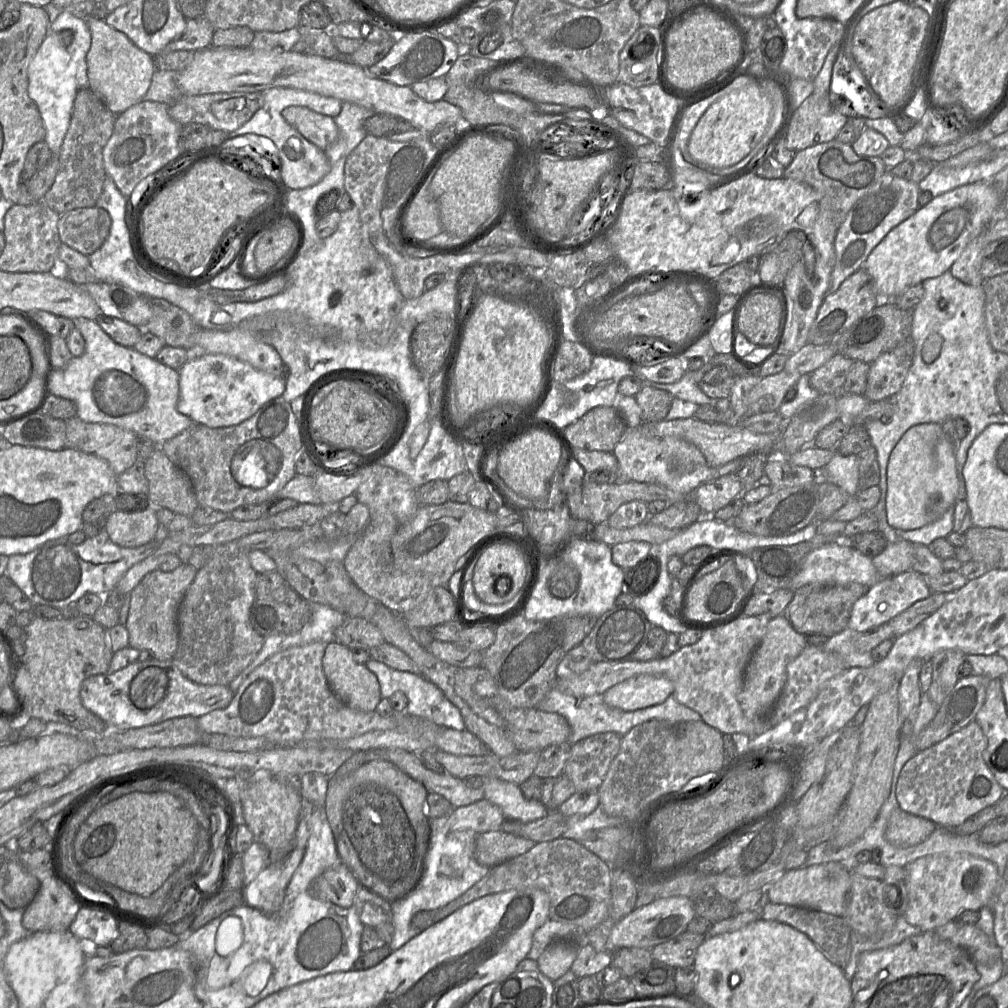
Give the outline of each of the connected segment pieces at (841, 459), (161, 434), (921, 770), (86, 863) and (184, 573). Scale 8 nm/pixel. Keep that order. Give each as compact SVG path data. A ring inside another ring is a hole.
M836 453L831 461L818 472L818 481L836 484L849 496L858 492L859 460L857 455Z
M73 319L85 340L85 351L63 369L51 369L46 379L47 394L75 403L76 416L87 423L112 424L147 438L158 447L193 425L177 410L179 373L156 358L116 343L95 320Z
M971 722L944 740L917 752L903 766L896 785L896 799L899 806L906 812L931 820L940 827L956 827L988 806L994 806L1005 795L987 767L983 752L987 747L980 725Z
M131 793L101 805L83 822L75 838L74 857L94 878L149 896L193 855L198 831L192 812L173 794Z
M182 564L170 572L155 570L146 574L128 594L130 608L125 626L130 647L150 651L157 660L172 660L179 643L178 609L197 571L188 564Z

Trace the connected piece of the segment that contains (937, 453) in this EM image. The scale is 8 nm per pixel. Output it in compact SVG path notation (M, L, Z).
M941 424L911 427L892 450L886 476L886 516L894 529L921 528L953 507L957 499L965 500L963 476L957 472L955 444Z

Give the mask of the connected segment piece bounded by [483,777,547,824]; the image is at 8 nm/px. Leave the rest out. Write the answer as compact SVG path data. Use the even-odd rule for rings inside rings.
M496 777L484 778L484 798L502 810L505 819L523 824L540 819L547 814L547 807L540 800L528 800L519 785Z

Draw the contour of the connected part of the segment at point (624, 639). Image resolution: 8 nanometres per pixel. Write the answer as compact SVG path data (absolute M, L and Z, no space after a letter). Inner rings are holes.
M614 606L598 617L589 634L581 645L585 648L592 662L621 662L633 660L633 654L645 641L652 624L638 608L622 608Z

